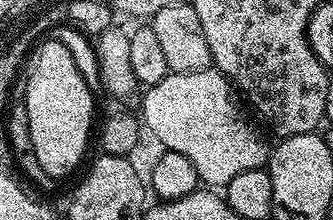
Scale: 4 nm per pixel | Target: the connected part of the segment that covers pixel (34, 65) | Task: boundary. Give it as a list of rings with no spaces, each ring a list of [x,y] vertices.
[[[59,39],[41,43],[26,60],[27,92],[22,92],[21,98],[27,104],[33,153],[37,153],[37,161],[48,177],[59,181],[78,169],[87,151],[87,138],[93,135],[91,118],[95,115],[95,99],[74,53]]]

